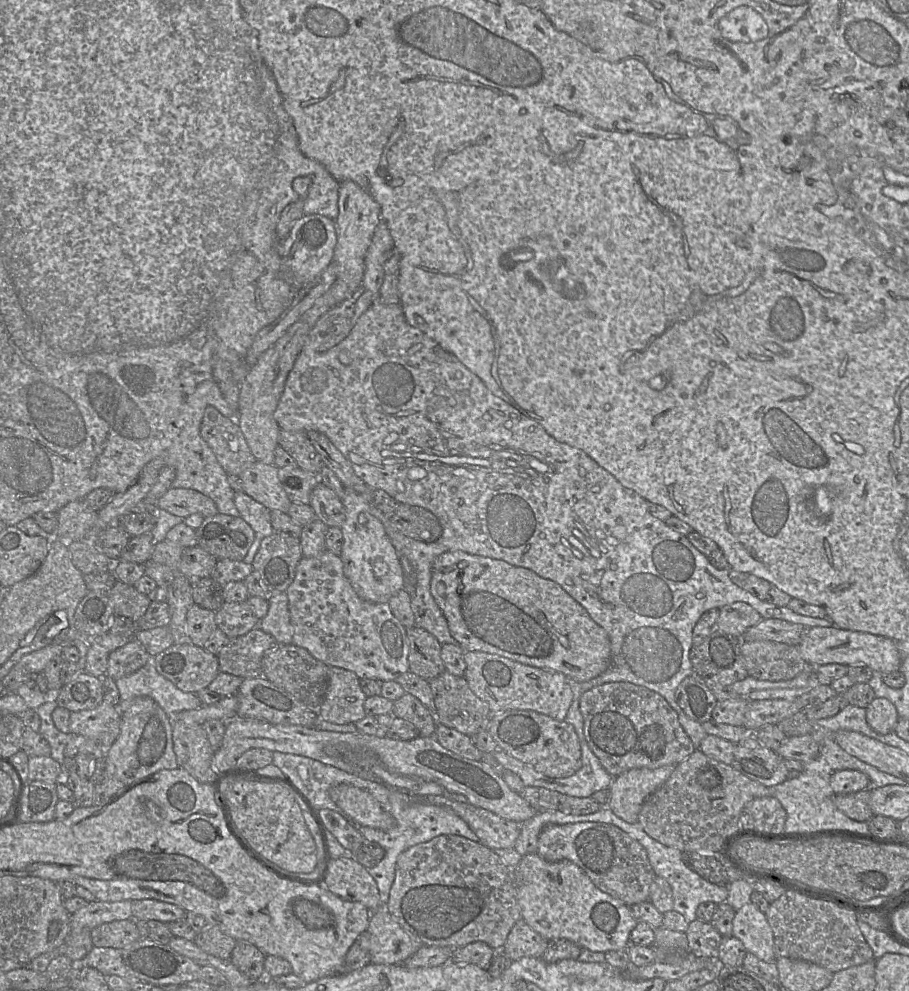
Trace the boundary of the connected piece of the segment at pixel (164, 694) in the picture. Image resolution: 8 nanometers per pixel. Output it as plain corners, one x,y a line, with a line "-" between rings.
153,658
136,672
115,680
115,683
119,691
119,703
146,696
154,700
168,716
202,706
195,693
181,691
160,675

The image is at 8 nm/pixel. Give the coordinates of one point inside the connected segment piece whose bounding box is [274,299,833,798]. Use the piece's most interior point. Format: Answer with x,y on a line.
411,419

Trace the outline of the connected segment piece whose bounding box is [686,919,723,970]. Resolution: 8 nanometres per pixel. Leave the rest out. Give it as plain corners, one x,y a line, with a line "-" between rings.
696,919
689,923
686,936
689,943
689,951
697,957
714,958
716,965
713,967
717,970
719,966
717,965
717,955
723,936
711,922

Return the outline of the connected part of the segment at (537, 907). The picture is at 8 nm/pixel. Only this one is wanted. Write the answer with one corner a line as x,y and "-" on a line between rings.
532,853
522,856
515,868
511,869
521,918
542,937
547,940
567,939
593,952
627,949
630,933
637,924
630,907
598,889
575,863
568,860
549,862

